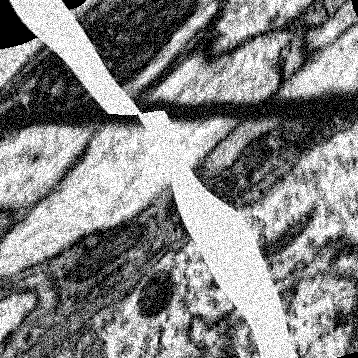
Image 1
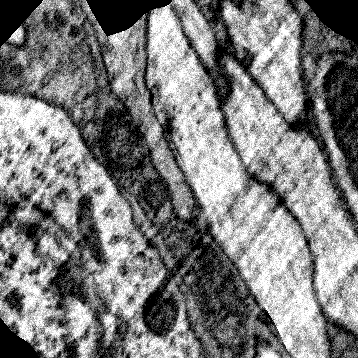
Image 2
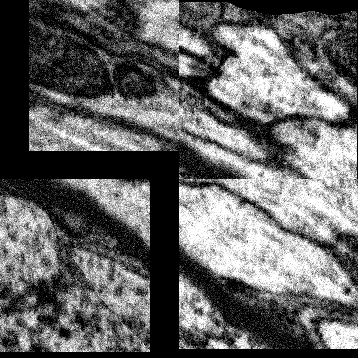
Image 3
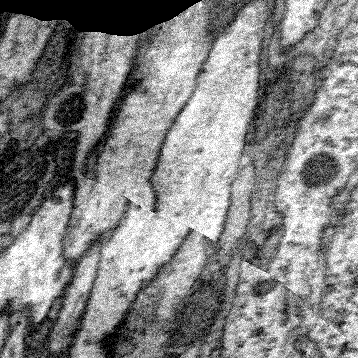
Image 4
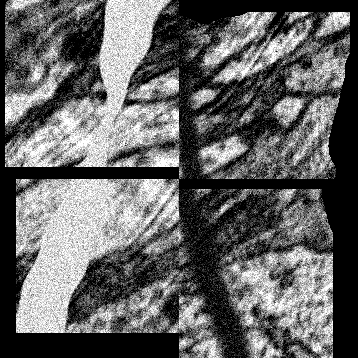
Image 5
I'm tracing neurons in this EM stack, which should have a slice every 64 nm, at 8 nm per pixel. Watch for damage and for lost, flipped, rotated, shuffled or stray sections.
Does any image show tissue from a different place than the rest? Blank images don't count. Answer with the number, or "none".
none

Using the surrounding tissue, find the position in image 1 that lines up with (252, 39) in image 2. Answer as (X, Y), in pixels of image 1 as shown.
(268, 9)

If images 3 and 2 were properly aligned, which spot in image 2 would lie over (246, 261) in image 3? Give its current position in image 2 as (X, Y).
(273, 306)

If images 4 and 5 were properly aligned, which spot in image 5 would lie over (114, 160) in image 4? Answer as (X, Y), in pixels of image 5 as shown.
(97, 111)

